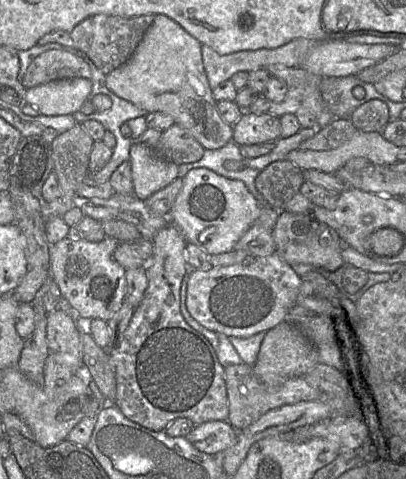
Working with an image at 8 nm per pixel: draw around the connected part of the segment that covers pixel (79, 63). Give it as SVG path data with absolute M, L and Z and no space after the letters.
M54 49L38 55L31 62L22 79L22 85L28 89L51 81L70 78L87 78L92 81L92 73L87 63L80 57L66 51Z

